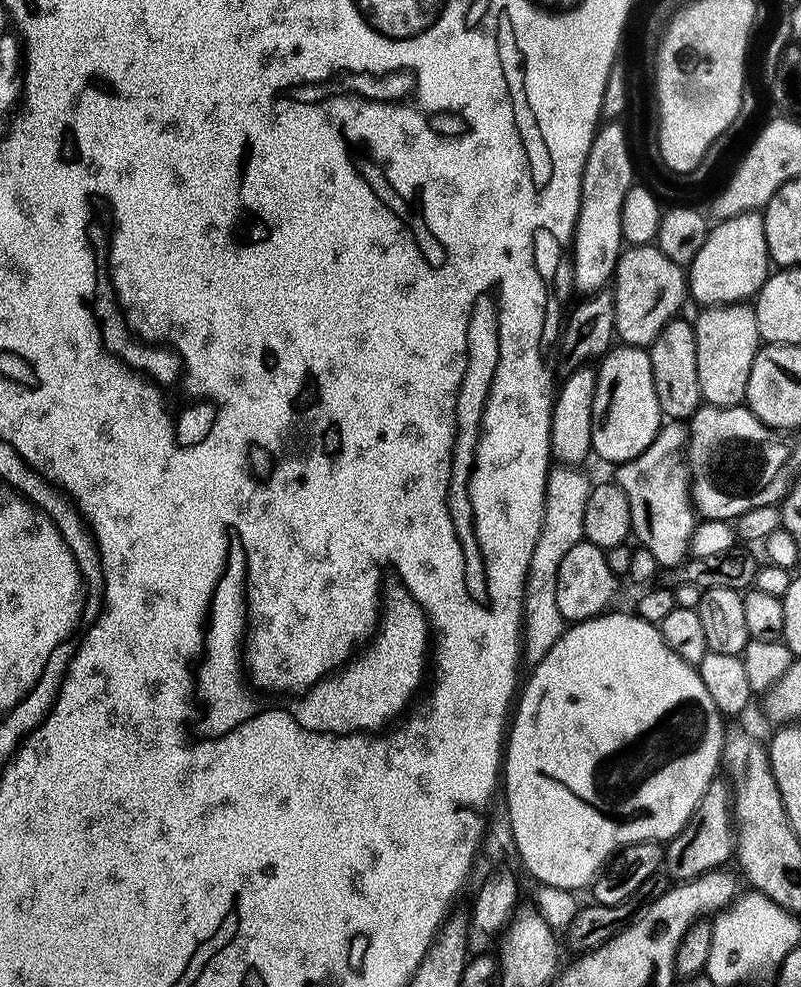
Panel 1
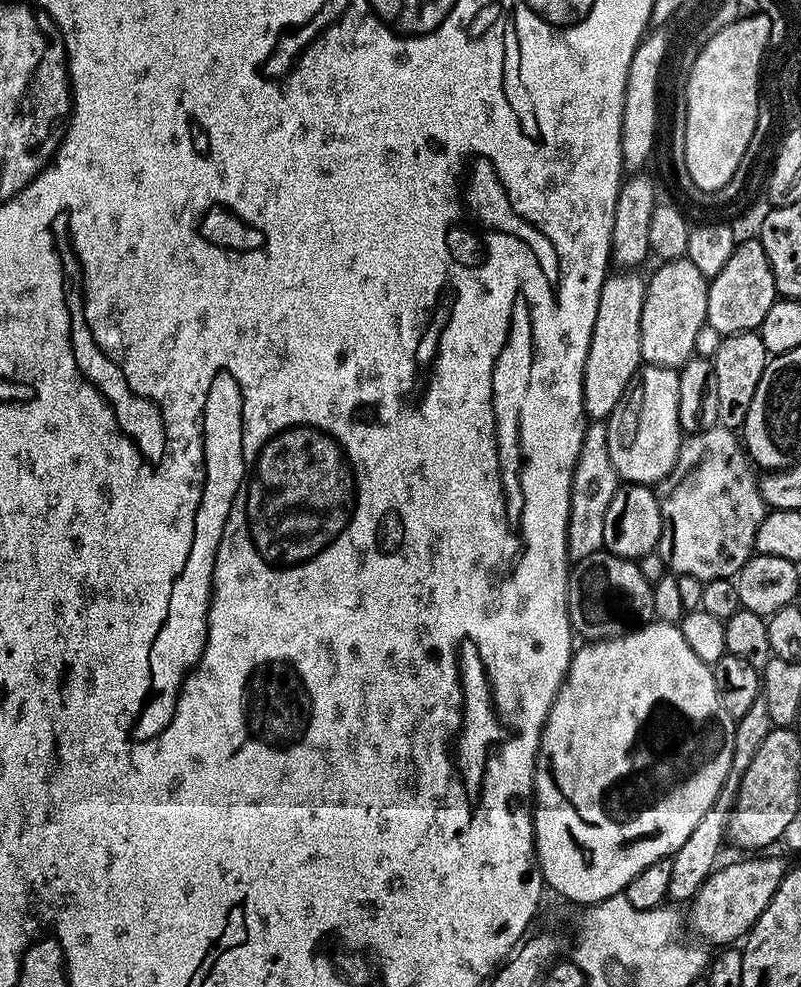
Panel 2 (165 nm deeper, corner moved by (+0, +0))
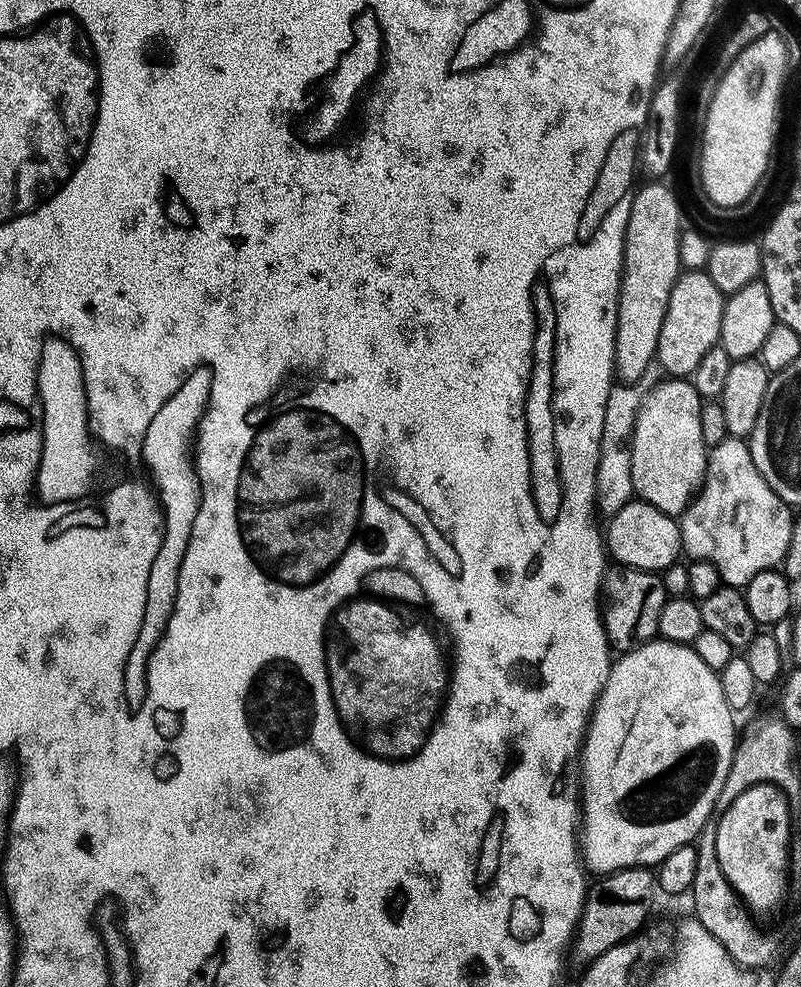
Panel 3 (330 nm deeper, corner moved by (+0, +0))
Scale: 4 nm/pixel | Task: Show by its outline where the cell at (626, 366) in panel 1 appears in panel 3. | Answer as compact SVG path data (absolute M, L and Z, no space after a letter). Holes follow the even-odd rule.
M664 378L657 388L643 393L632 431L634 493L668 516L679 517L696 499L704 484L710 451L702 438L702 401L691 379Z

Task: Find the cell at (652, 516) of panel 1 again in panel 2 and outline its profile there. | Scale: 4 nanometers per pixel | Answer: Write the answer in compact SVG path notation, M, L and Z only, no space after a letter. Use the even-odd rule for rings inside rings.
M717 426L705 432L694 432L683 437L680 445L680 453L674 462L674 466L670 470L670 474L664 477L654 488L656 501L660 507L660 543L658 550L662 554L665 565L667 565L673 573L682 576L693 576L705 582L714 579L729 579L735 577L736 572L742 570L742 566L745 562L754 555L755 534L759 528L759 524L764 520L766 515L766 505L763 500L763 495L760 492L758 476L757 474L755 476L752 471L754 471L754 465L742 443L741 437L737 435L733 429Z

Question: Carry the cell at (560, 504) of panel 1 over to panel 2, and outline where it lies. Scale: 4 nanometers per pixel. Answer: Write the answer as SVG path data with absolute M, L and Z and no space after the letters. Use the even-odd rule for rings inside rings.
M592 422L585 427L582 450L578 454L576 469L572 472L568 555L573 561L586 558L586 554L594 554L604 548L602 533L606 523L606 509L610 506L610 498L614 498L616 489L622 483L614 470L614 462L610 460L606 444L607 434L608 426L604 422Z

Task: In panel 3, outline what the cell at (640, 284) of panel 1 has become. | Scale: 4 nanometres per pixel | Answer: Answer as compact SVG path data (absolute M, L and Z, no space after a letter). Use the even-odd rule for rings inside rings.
M681 271L679 278L674 282L674 290L670 292L670 302L666 306L666 318L662 318L662 334L658 334L658 346L656 347L656 360L668 371L665 373L669 377L691 377L692 372L698 370L698 362L702 362L706 350L720 343L725 299L724 293L718 290L718 286L714 286L707 271Z

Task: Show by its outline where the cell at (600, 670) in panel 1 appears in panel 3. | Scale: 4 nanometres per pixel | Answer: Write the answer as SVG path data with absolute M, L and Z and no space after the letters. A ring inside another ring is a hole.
M649 640L647 644L638 646L634 650L623 653L613 663L608 677L604 683L604 689L600 691L600 697L592 708L592 718L588 721L588 730L584 734L582 745L582 759L578 764L580 780L580 814L581 821L578 825L578 843L582 853L582 863L589 873L607 874L626 870L627 868L646 868L663 862L666 854L674 854L678 846L692 844L705 825L706 820L713 816L716 808L716 800L721 794L725 780L731 775L736 745L738 743L738 728L734 714L726 706L726 698L722 698L722 686L719 675L698 658L698 654L692 647L686 644L675 644L669 640Z

